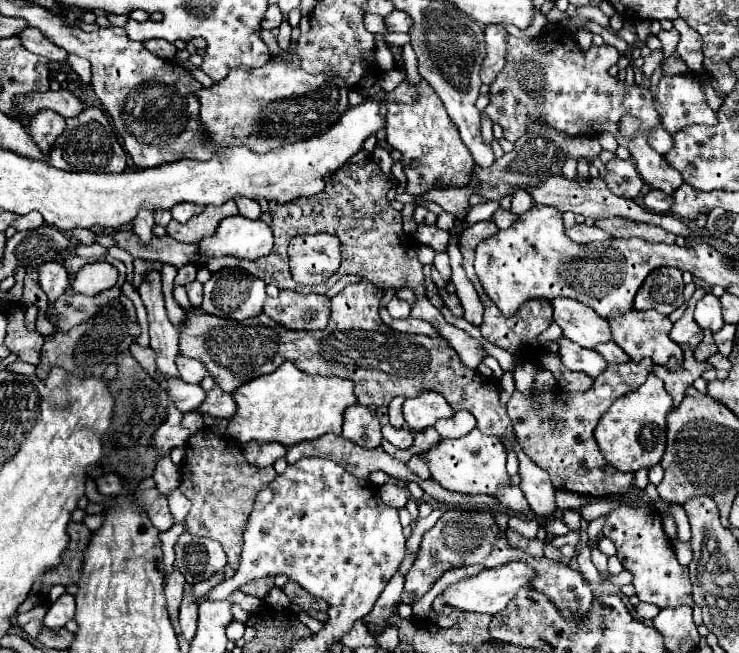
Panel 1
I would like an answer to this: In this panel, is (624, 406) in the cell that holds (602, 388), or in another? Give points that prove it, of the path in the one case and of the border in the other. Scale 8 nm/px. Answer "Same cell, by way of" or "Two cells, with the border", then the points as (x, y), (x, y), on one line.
Two cells, with the border (605, 457), (603, 457), (594, 436), (594, 430), (599, 419), (619, 397), (631, 391), (636, 391), (643, 385), (650, 374)

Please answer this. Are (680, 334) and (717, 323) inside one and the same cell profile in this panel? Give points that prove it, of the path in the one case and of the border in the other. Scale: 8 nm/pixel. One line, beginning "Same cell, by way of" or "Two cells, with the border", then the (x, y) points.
Two cells, with the border (704, 330), (701, 329), (701, 327), (699, 327), (699, 324), (695, 321), (694, 310), (696, 304), (709, 291)

